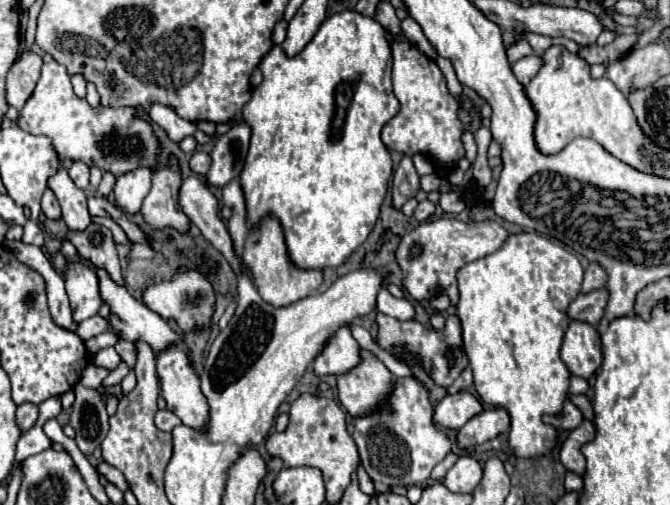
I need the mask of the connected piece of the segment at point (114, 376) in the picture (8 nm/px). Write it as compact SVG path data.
M121 361L119 366L110 372L108 378L102 382L103 386L112 386L112 384L120 384L123 378L128 374L129 368L124 361Z

